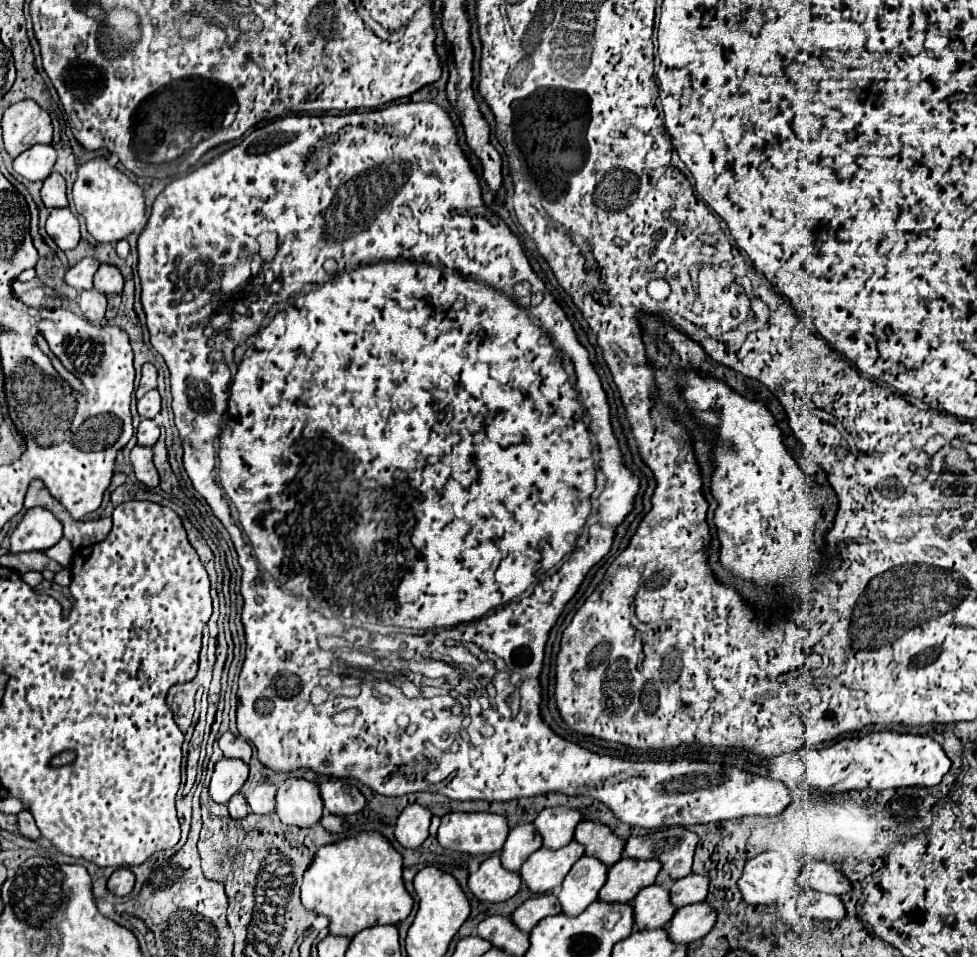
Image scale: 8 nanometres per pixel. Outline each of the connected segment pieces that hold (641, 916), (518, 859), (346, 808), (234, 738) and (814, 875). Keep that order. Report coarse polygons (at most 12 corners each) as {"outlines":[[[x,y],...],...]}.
{"outlines":[[[641,889],[633,899],[639,931],[665,927],[675,913],[669,889]],[[533,825],[513,829],[499,853],[507,871],[541,847]],[[339,779],[321,785],[325,809],[339,817],[365,807],[361,791]],[[231,731],[223,733],[219,747],[227,759],[249,763],[249,741]],[[809,861],[797,885],[841,897],[851,881],[833,865]]]}

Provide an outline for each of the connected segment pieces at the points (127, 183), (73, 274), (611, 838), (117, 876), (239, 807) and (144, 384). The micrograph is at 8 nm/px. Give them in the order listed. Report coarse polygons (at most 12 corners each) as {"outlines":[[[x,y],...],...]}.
{"outlines":[[[105,157],[79,165],[77,213],[101,243],[143,225],[143,189]],[[81,259],[65,273],[77,291],[93,289],[97,259]],[[581,821],[573,839],[607,867],[623,857],[625,841],[605,825]],[[127,867],[111,875],[107,887],[125,897],[135,887],[135,875]],[[243,795],[227,803],[233,819],[243,819],[249,813],[249,805]],[[151,363],[143,365],[141,383],[135,391],[141,399],[157,387],[157,369]]]}

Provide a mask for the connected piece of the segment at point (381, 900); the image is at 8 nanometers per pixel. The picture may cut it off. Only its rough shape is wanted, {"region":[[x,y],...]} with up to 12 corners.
{"region":[[383,835],[319,849],[305,909],[329,933],[399,925],[413,899]]}

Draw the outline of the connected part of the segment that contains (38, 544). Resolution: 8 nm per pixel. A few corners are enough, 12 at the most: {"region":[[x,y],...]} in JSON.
{"region":[[29,509],[11,533],[11,551],[43,551],[63,537],[49,509]]}

